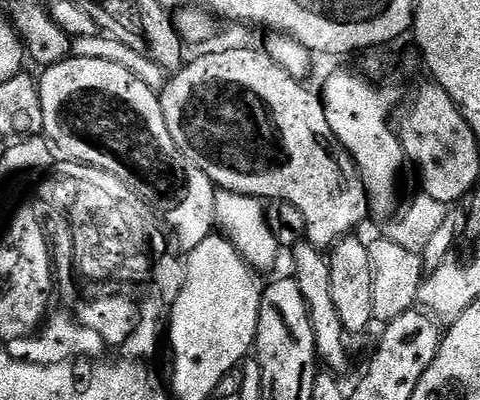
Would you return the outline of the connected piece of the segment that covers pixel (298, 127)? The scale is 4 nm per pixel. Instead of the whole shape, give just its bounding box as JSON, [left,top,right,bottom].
[159,50,357,249]

